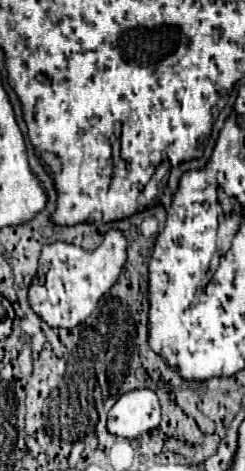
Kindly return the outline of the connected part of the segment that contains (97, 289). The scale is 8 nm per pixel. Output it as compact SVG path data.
M110 228L106 232L106 238L102 246L94 252L86 252L80 246L68 244L68 242L52 242L42 248L40 264L44 268L44 282L30 286L28 300L32 310L50 326L54 328L74 328L80 322L84 322L94 306L98 304L98 298L114 286L118 280L118 274L126 262L126 236L118 228Z

